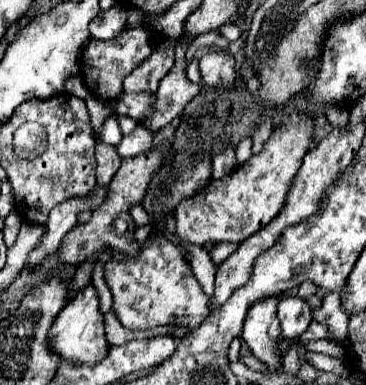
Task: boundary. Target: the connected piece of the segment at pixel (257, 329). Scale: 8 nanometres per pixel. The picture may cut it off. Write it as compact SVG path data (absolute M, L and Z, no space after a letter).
M263 297L261 301L253 303L245 317L241 337L251 347L251 353L255 357L259 357L271 369L277 367L281 363L279 353L275 353L275 337L279 337L277 301Z

